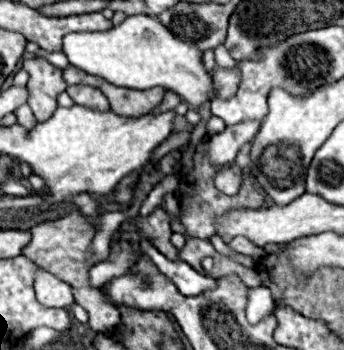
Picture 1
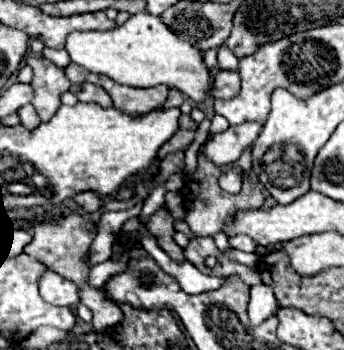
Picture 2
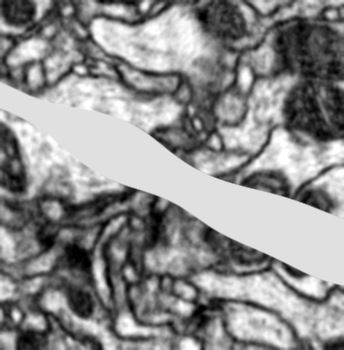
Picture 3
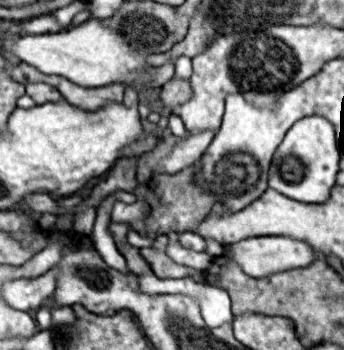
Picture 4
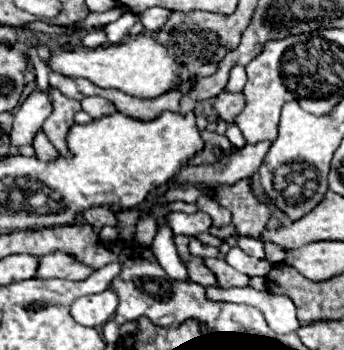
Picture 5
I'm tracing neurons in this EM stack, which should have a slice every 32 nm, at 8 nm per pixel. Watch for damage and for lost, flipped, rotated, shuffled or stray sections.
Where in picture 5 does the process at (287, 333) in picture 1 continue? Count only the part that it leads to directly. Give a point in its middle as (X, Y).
(340, 343)

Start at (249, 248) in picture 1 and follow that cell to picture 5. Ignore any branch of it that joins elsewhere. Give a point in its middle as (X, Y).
(254, 247)

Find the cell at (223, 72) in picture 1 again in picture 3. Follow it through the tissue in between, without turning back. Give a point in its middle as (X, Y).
(231, 109)

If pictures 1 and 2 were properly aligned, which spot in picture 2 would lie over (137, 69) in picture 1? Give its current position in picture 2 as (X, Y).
(140, 68)

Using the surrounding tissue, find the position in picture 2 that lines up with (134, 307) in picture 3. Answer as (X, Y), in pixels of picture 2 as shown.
(196, 264)

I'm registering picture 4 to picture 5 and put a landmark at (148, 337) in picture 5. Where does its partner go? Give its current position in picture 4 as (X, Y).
(82, 324)

